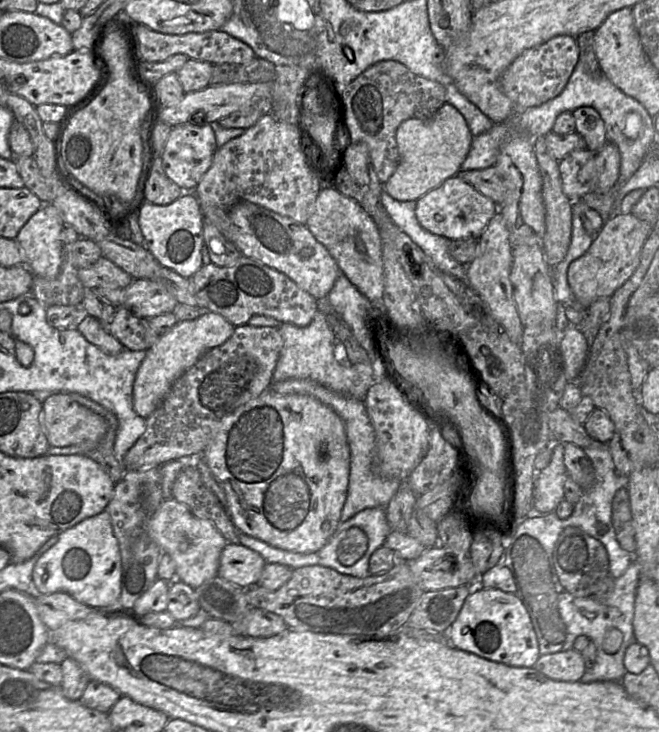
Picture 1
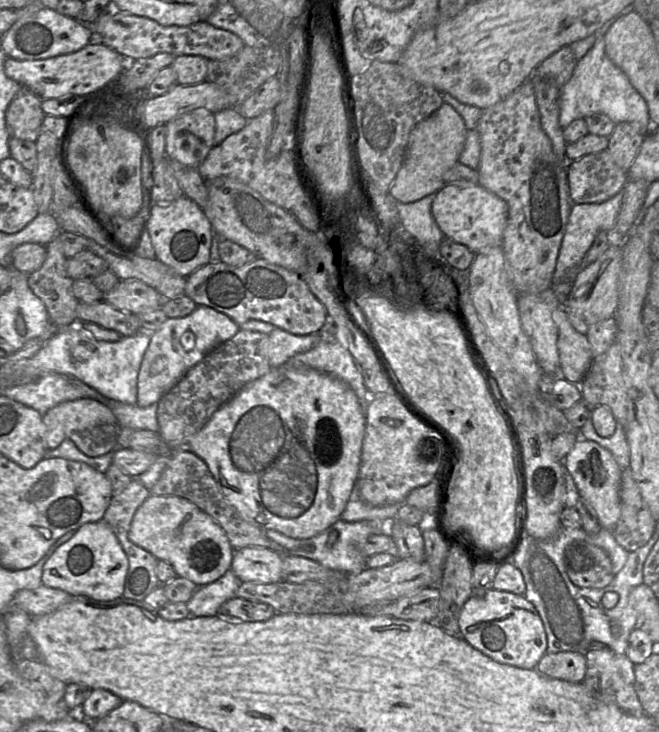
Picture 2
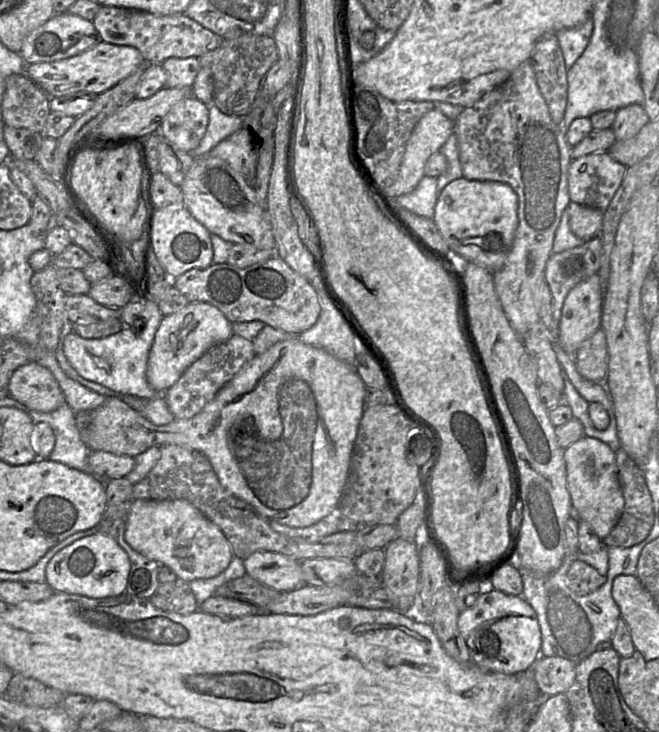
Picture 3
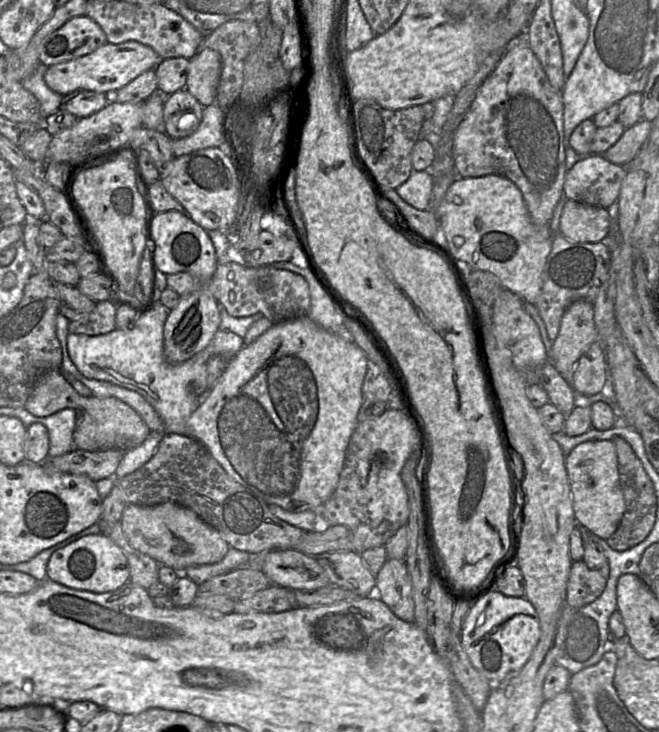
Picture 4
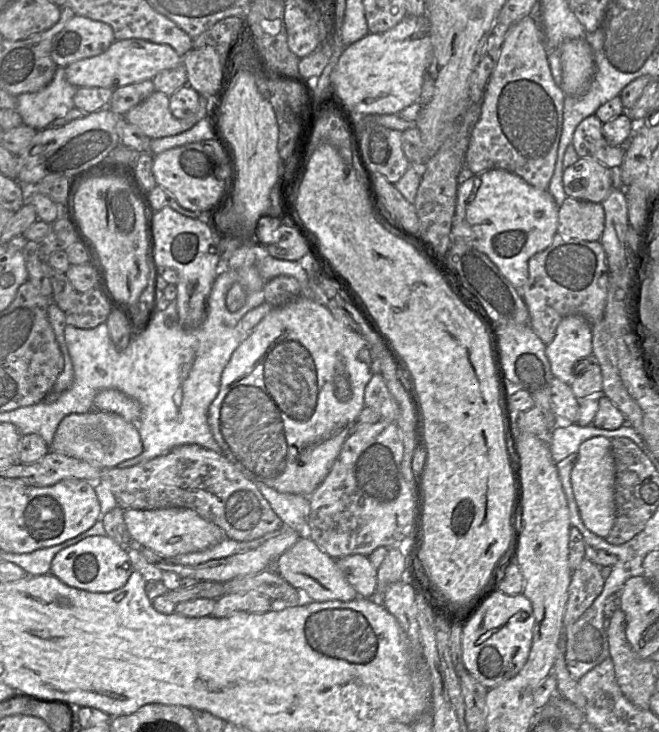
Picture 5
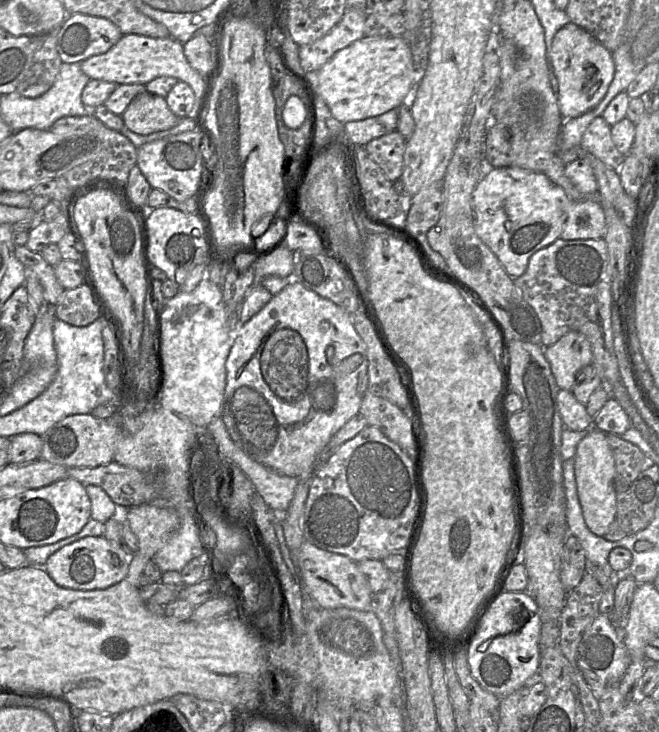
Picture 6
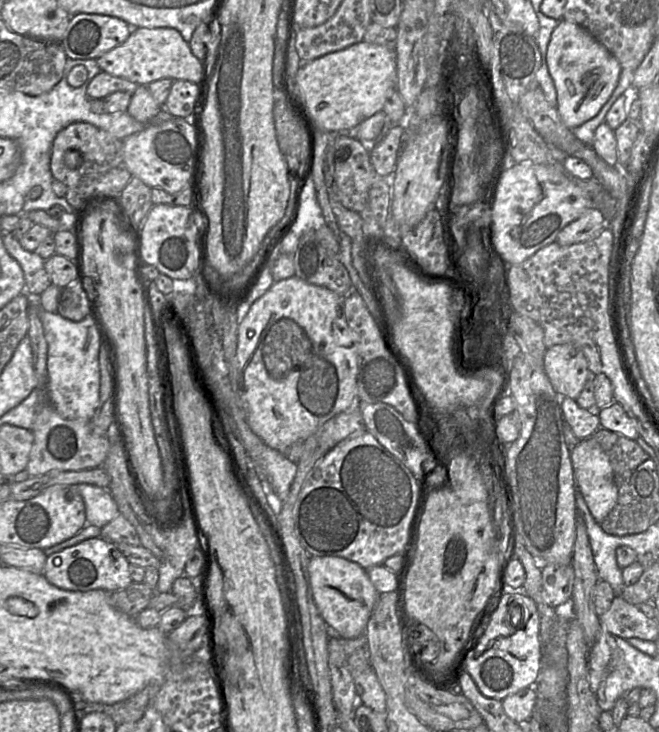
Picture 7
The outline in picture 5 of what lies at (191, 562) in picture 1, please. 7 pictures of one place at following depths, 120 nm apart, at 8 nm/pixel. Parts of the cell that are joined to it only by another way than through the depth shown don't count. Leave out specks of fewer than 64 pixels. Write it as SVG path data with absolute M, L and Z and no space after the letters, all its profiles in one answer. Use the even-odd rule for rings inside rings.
M185 507L126 509L123 518L136 544L168 557L202 551L226 538L220 527Z

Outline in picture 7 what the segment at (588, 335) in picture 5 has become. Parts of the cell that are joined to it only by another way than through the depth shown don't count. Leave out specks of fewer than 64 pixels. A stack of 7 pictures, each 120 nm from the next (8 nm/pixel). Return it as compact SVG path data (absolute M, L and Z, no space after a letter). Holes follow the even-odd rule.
M565 343L546 349L543 369L561 397L576 399L591 377L587 360L578 346Z

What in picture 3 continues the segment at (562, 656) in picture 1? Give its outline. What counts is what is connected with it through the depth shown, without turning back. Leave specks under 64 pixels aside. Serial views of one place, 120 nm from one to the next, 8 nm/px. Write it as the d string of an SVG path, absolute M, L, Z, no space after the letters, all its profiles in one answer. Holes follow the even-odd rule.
M559 656L539 657L532 665L543 697L565 694L576 678L577 664Z

